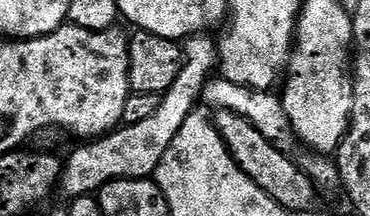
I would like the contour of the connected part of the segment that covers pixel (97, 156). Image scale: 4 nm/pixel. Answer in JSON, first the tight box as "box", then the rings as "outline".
{"box":[59,35,217,198],"outline":[[[196,35],[182,42],[183,66],[177,79],[173,79],[173,85],[159,97],[159,105],[152,115],[80,144],[83,146],[77,148],[67,161],[64,160],[59,185],[61,189],[65,188],[68,198],[96,194],[102,186],[115,179],[150,178],[154,174],[165,151],[176,138],[177,131],[184,125],[185,119],[192,116],[196,110],[195,101],[197,105],[216,68],[217,45],[214,40],[210,41],[207,37],[210,36]]]}

